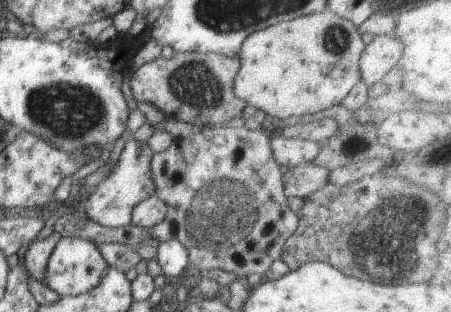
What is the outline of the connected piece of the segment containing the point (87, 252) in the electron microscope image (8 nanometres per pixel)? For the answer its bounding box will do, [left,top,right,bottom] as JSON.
[44,237,109,296]

